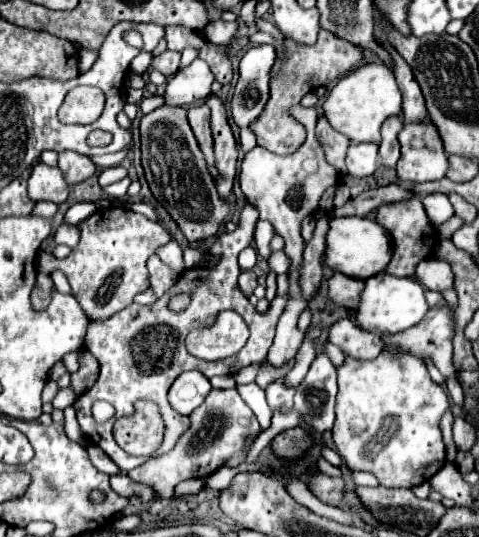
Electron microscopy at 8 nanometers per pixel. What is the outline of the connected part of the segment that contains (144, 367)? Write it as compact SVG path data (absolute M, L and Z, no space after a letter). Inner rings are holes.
M247 201L243 203L241 211L239 211L239 221L237 221L237 229L227 233L219 233L215 243L209 249L209 255L221 255L217 269L215 267L193 267L193 269L185 269L177 283L163 295L159 297L153 305L129 305L125 309L121 309L119 313L115 313L113 317L109 317L107 321L95 321L89 323L87 329L87 337L85 337L85 345L87 349L97 355L99 365L101 365L101 373L97 383L85 391L83 395L79 395L75 399L75 409L77 409L77 421L81 431L91 437L91 441L95 445L99 445L113 461L115 465L127 473L133 467L137 467L139 463L145 461L145 457L133 457L129 453L125 453L113 439L113 423L119 417L125 415L133 415L135 413L135 399L145 399L145 401L153 401L159 407L159 415L165 423L165 435L163 435L163 443L161 443L161 453L167 453L175 447L177 439L181 437L181 433L185 433L185 429L189 427L189 417L179 415L171 409L169 401L167 401L167 391L171 387L171 383L183 373L183 371L191 371L197 369L201 371L205 377L215 377L215 375L235 375L237 371L241 371L243 367L255 363L255 361L263 361L267 357L267 349L271 347L271 341L275 337L275 325L279 321L279 315L283 313L283 307L289 299L289 295L285 297L275 297L269 311L265 315L257 313L255 307L249 303L249 299L241 293L239 285L237 285L237 277L241 273L241 267L237 263L237 255L251 245L253 241L253 229L255 223L259 219L259 211L255 211L255 203ZM175 293L187 293L191 295L191 303L185 311L173 313L169 311L167 303ZM221 309L233 309L237 311L243 321L247 323L251 337L247 339L247 345L237 353L231 355L229 359L219 359L219 361L203 361L197 359L193 355L187 353L185 349L185 337L191 329L197 329L199 325L207 325L213 321L213 317L221 311ZM95 401L109 401L115 407L115 417L109 419L107 423L97 423L91 417L91 405Z

